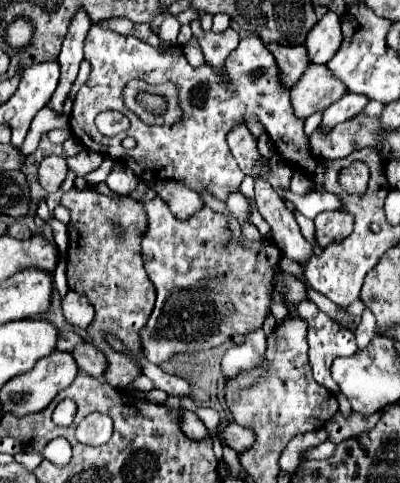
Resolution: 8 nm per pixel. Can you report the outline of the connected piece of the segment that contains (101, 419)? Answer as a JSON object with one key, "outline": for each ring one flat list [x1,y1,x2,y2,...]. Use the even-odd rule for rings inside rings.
{"outline":[[88,414,76,428,76,438,78,442,82,444,88,444,88,446,102,446,110,440,114,432,114,424,112,424,112,418,106,416,106,414]]}

